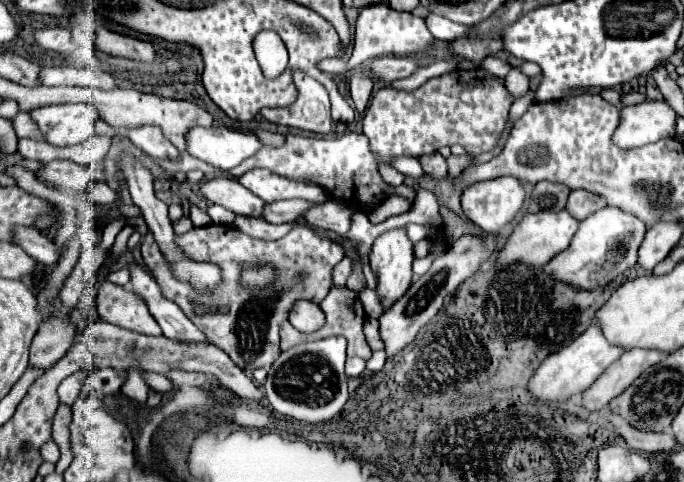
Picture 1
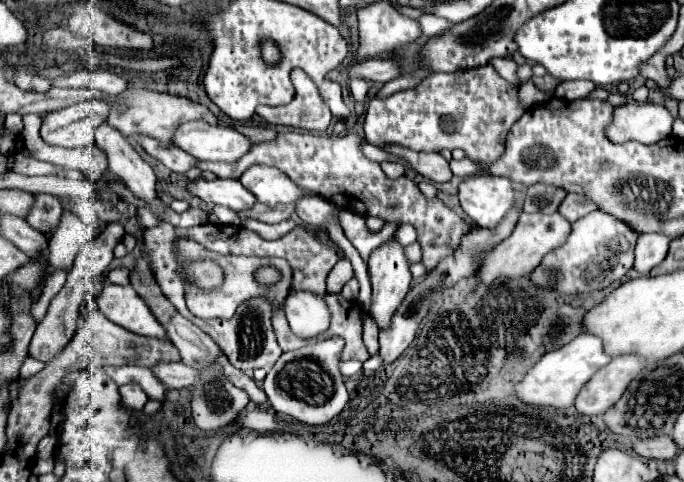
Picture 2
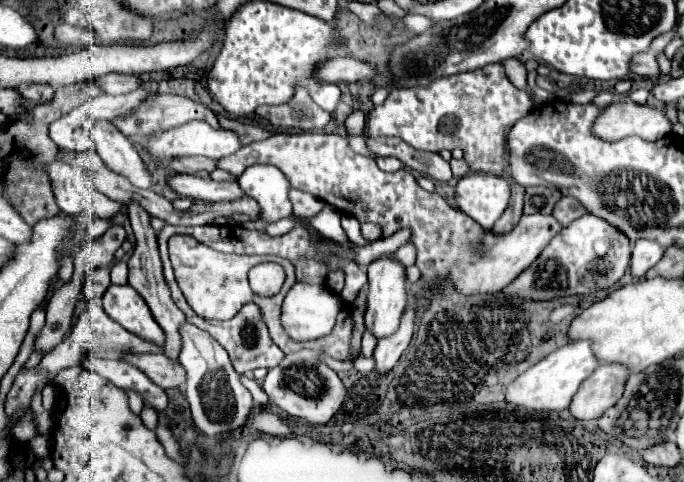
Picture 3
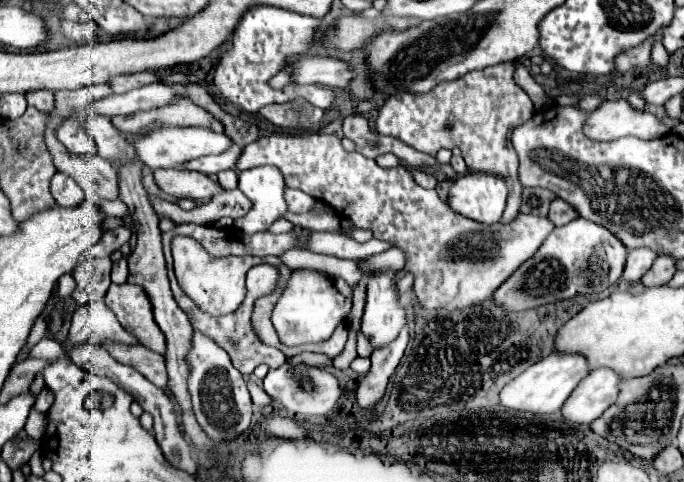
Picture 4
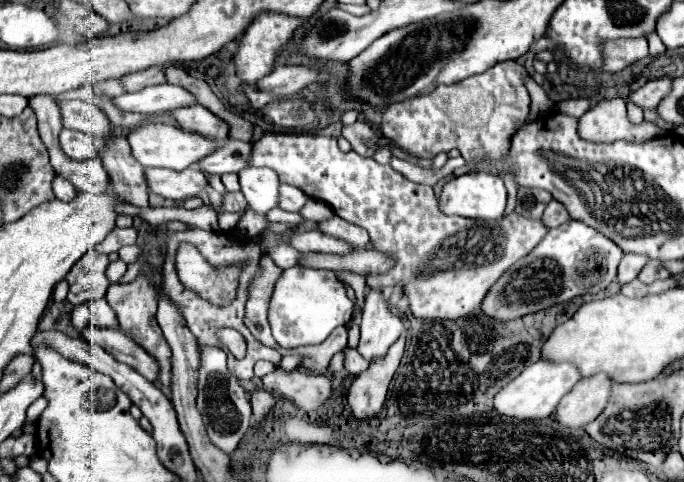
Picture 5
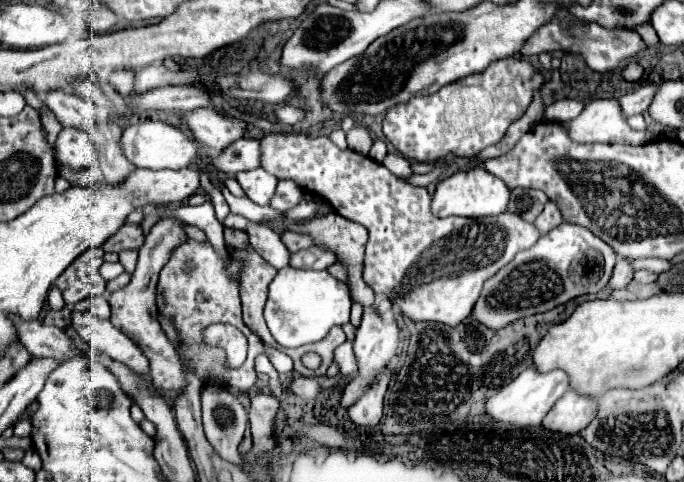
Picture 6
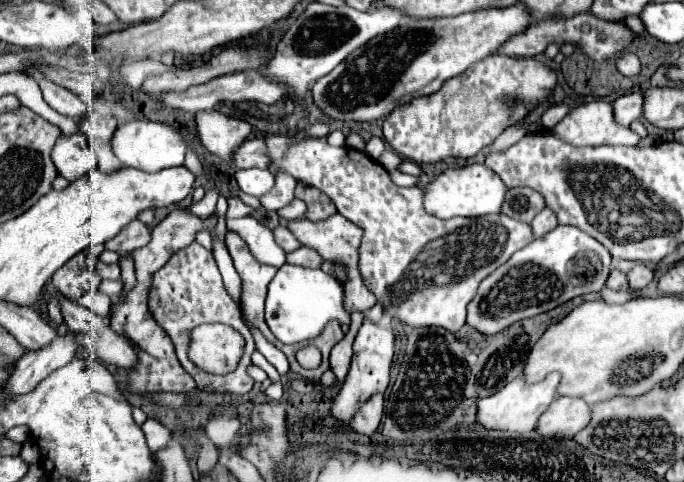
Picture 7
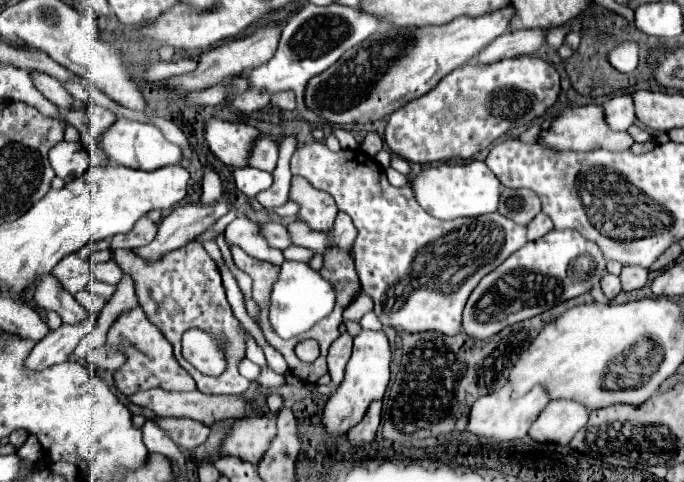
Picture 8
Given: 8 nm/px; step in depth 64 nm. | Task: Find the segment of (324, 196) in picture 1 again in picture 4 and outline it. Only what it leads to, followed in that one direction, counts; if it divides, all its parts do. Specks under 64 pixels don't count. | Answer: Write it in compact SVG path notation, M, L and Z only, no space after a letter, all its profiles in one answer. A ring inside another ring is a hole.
M258 166L238 174L238 188L254 204L250 212L234 222L244 234L256 234L270 228L286 212L284 204L284 178L278 168Z

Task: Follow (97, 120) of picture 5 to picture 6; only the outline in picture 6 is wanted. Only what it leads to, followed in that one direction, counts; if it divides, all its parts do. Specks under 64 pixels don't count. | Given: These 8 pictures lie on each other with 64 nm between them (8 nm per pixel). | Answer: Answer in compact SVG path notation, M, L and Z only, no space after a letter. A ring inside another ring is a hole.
M54 90L54 92L46 92L44 102L48 108L52 108L52 112L56 114L56 118L62 126L86 130L86 128L90 128L90 124L94 124L98 120L94 104L86 102L84 98L80 98L76 94L68 94L64 90Z

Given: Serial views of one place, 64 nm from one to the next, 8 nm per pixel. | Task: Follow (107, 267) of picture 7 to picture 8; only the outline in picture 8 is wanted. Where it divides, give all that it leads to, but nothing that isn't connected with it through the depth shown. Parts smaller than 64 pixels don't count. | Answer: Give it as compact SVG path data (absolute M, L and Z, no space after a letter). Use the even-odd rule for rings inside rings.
M110 260L110 262L98 262L98 264L94 264L92 266L92 276L94 276L94 280L100 280L100 282L116 286L120 282L120 278L122 278L122 272L120 272L118 264Z

